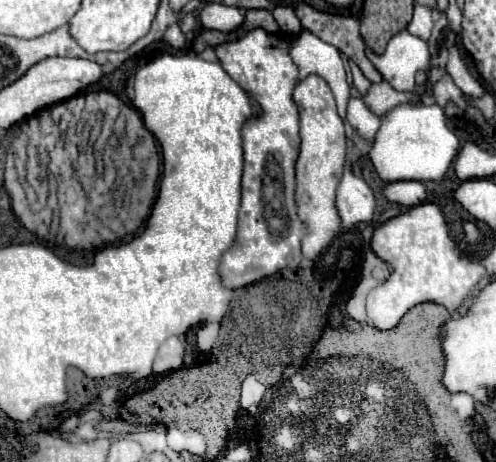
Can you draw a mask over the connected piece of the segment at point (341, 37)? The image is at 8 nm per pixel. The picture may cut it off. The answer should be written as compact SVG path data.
M300 5L296 9L298 19L304 29L310 29L322 41L338 47L344 55L348 55L364 73L364 77L372 83L380 83L382 75L378 69L366 59L366 45L360 37L360 23L356 17L342 17L334 13L322 13L308 5Z

